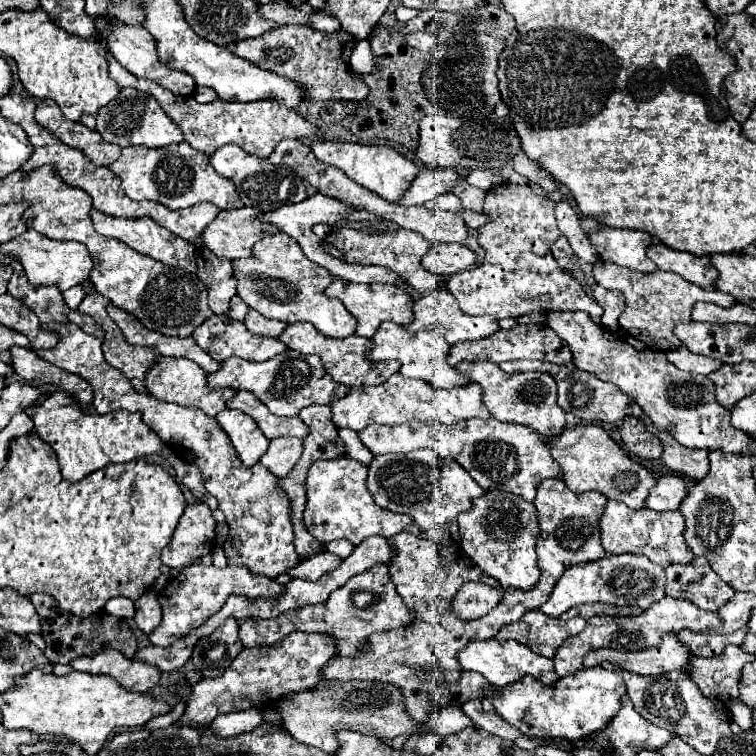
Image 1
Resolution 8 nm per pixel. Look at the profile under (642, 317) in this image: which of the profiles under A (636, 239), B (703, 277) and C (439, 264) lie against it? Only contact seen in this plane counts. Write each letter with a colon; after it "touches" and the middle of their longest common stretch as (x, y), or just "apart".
A: touches (626, 266)
B: touches (684, 278)
C: apart

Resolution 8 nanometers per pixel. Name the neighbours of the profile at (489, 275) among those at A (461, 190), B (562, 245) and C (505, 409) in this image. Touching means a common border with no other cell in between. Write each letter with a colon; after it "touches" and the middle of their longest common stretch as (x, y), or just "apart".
A: touches (483, 201)
B: touches (550, 249)
C: apart

